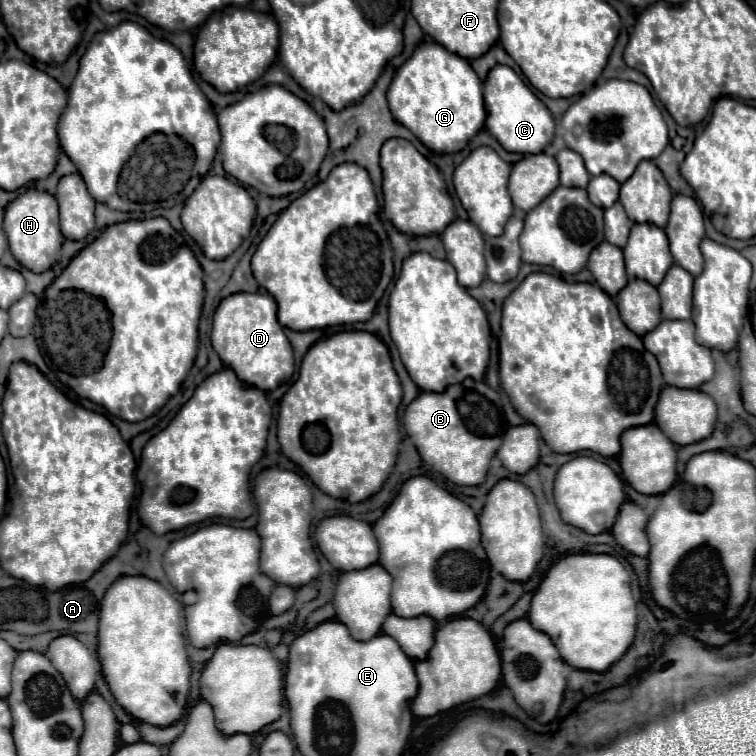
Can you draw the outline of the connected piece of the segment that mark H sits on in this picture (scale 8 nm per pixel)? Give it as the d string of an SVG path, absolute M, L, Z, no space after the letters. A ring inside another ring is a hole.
M28 190L20 194L14 202L6 206L4 214L4 232L8 236L10 252L14 258L32 272L46 272L60 260L60 246L64 236L58 226L58 204L56 198L48 192Z

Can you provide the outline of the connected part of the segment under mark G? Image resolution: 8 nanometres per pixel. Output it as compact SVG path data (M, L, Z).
M436 42L420 44L410 60L398 68L388 88L388 106L396 122L406 126L426 148L440 154L464 150L486 120L482 82L470 62Z

